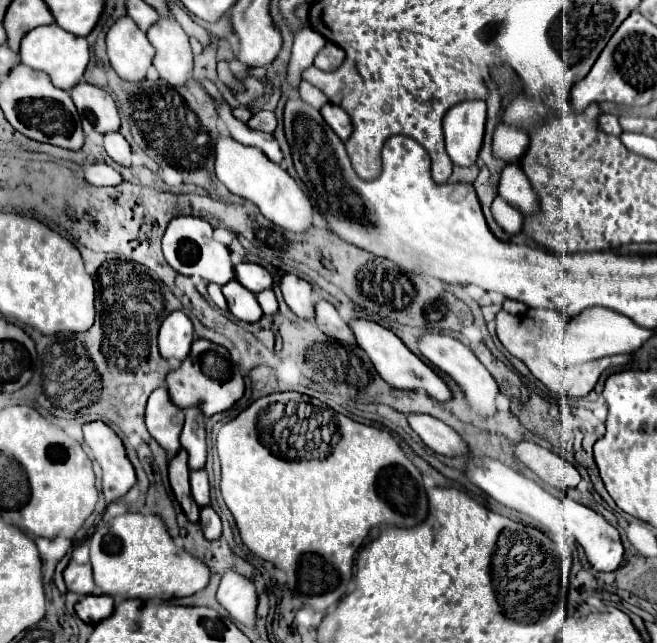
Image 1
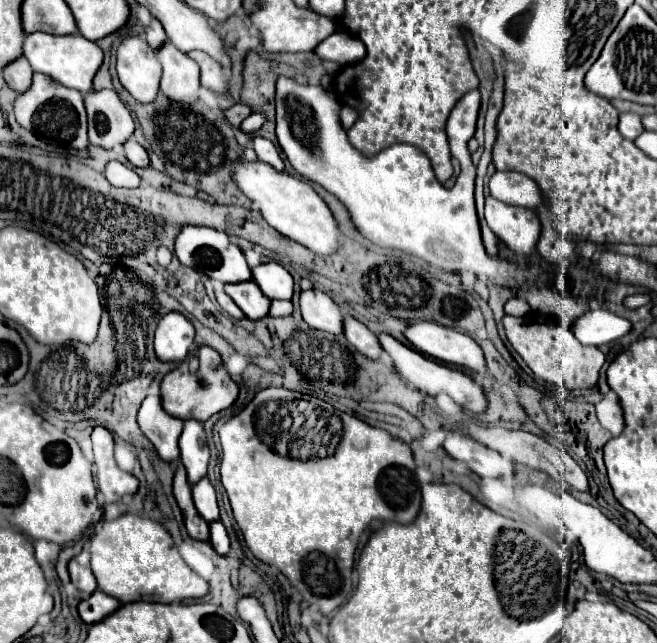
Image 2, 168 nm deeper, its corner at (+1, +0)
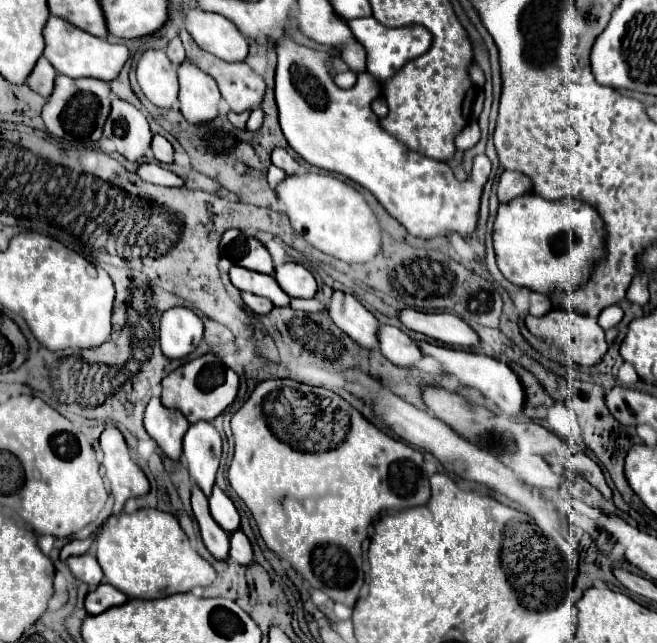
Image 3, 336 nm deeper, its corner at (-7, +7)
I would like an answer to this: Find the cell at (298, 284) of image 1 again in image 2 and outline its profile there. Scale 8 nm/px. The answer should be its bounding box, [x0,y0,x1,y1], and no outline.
[300,288,344,336]

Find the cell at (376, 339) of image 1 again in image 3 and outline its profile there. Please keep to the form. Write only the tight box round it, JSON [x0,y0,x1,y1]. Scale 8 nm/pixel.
[418,343,524,415]

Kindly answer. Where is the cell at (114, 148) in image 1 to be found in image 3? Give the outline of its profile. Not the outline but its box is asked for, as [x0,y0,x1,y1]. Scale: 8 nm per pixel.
[150,135,174,163]

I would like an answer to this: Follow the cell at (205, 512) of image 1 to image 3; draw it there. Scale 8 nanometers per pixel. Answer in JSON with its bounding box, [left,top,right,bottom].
[230,529,252,565]

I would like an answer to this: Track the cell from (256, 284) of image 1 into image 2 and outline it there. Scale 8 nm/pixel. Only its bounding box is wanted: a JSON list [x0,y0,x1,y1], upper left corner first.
[252,262,294,300]

